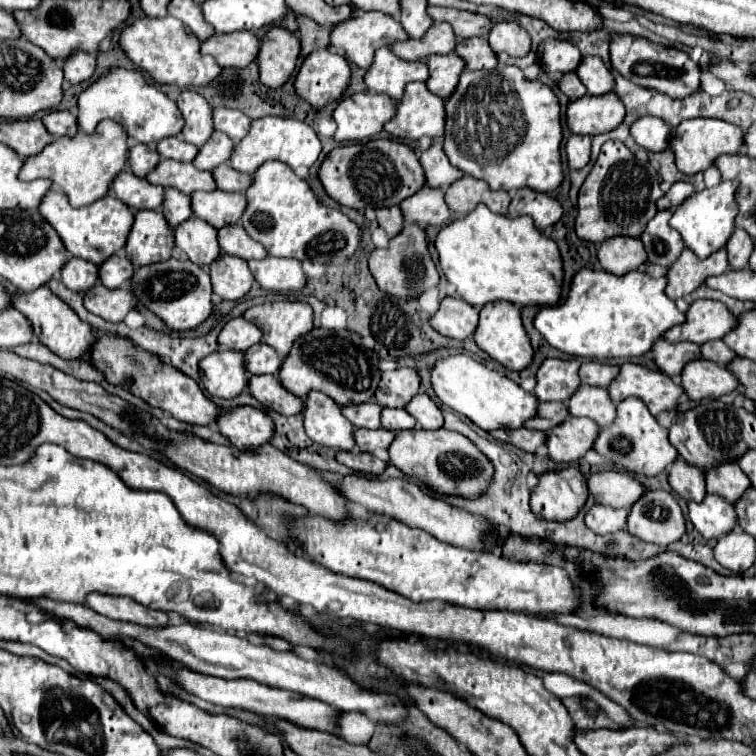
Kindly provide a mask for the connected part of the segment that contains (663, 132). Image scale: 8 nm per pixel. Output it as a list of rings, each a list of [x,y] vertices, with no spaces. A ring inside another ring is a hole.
[[[645,117],[633,123],[631,135],[641,147],[649,151],[665,151],[669,149],[669,141],[671,141],[671,127],[663,119]]]

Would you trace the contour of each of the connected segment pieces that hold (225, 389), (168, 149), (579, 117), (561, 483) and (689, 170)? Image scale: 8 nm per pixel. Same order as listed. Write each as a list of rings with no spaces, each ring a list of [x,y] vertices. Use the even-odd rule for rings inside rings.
[[[217,351],[217,355],[209,355],[209,359],[201,361],[201,371],[205,377],[205,387],[213,397],[233,399],[241,395],[249,377],[245,371],[245,355],[241,351]]]
[[[173,137],[173,139],[163,139],[157,145],[157,151],[161,157],[165,159],[175,159],[175,161],[193,161],[199,153],[199,147],[189,145],[187,141],[183,141],[181,137]]]
[[[615,93],[603,97],[585,95],[567,107],[567,125],[577,135],[601,135],[619,127],[625,119],[625,105]]]
[[[567,467],[539,477],[539,485],[531,493],[531,509],[547,521],[569,521],[581,511],[587,495],[585,475],[575,467]],[[577,477],[579,491],[573,489]]]
[[[687,119],[685,123],[673,129],[671,149],[675,151],[675,161],[679,171],[683,171],[685,175],[697,175],[713,167],[719,155],[739,153],[739,149],[743,147],[743,137],[745,137],[745,131],[741,127],[721,119]]]

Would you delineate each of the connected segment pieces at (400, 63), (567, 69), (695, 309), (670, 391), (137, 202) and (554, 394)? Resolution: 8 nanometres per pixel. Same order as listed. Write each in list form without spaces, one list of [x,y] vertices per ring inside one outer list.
[[[381,47],[375,53],[375,61],[371,69],[365,75],[365,83],[371,93],[385,93],[391,99],[399,103],[405,93],[405,85],[413,81],[427,81],[429,79],[429,67],[427,63],[405,63],[403,59],[397,59],[397,55]]]
[[[549,39],[541,43],[539,55],[543,59],[547,73],[561,73],[561,75],[577,71],[583,59],[583,55],[575,45],[571,45],[569,41],[557,41],[557,39]]]
[[[695,301],[687,311],[687,321],[665,333],[667,341],[693,341],[697,345],[723,339],[737,327],[737,317],[719,301]]]
[[[625,363],[621,367],[621,375],[613,381],[613,387],[609,387],[609,395],[615,405],[627,397],[639,397],[657,417],[663,411],[677,409],[683,387],[675,385],[671,377],[661,371],[651,371],[635,363]]]
[[[125,171],[117,183],[113,183],[113,195],[127,203],[133,211],[143,209],[161,209],[163,205],[163,187],[151,185],[147,179],[137,177],[133,171]]]
[[[547,359],[537,371],[535,395],[539,401],[569,401],[579,385],[579,359]]]

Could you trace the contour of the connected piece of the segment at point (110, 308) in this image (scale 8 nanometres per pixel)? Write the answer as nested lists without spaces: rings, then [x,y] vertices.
[[[97,283],[93,291],[85,293],[85,307],[87,311],[103,317],[111,323],[121,323],[129,311],[135,309],[133,305],[133,291],[131,289],[107,289],[105,285]]]

